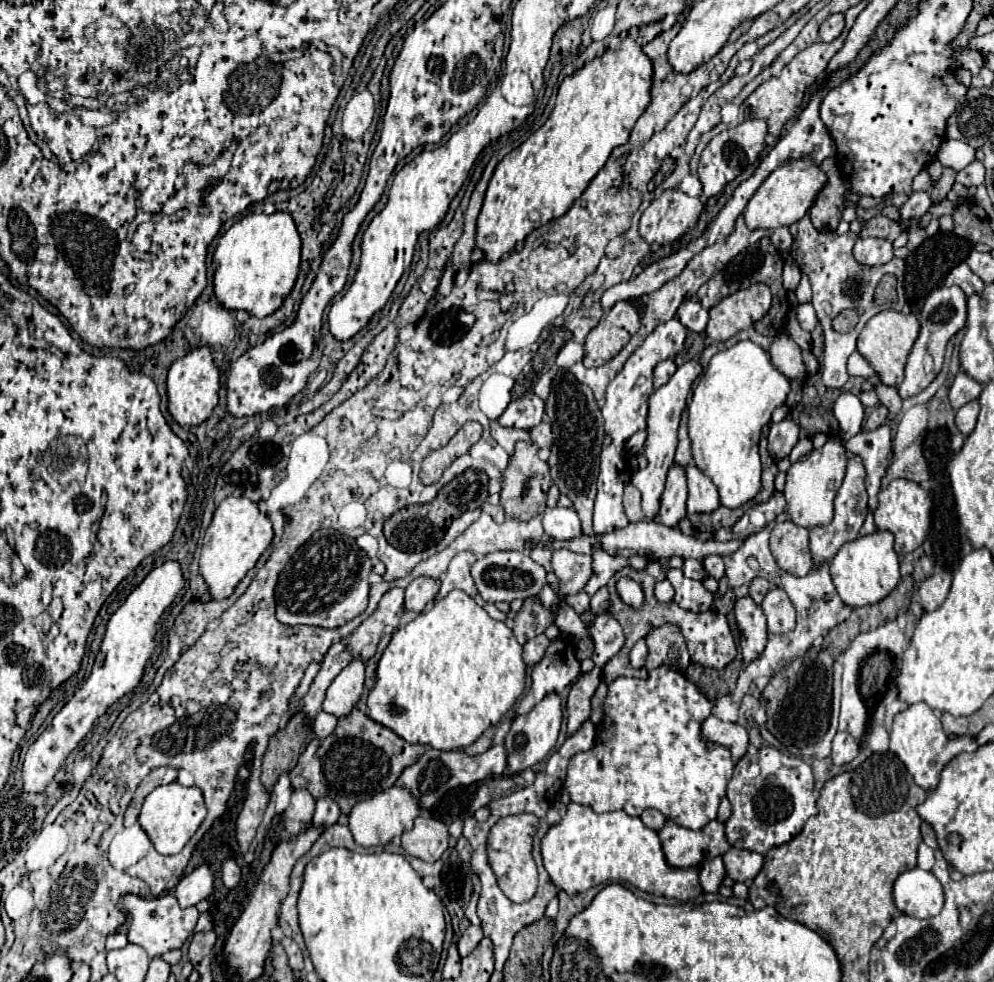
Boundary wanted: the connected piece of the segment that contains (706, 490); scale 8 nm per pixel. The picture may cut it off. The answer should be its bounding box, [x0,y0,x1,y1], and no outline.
[686,465,720,515]

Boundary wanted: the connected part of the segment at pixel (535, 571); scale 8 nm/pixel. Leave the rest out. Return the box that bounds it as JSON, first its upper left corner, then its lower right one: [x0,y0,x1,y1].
[472,551,546,603]

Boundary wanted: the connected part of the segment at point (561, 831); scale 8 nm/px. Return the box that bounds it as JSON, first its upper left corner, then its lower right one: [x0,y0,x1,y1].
[542,803,702,901]

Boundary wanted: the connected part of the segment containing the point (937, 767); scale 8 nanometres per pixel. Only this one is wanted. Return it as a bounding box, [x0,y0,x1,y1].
[890,703,978,789]

